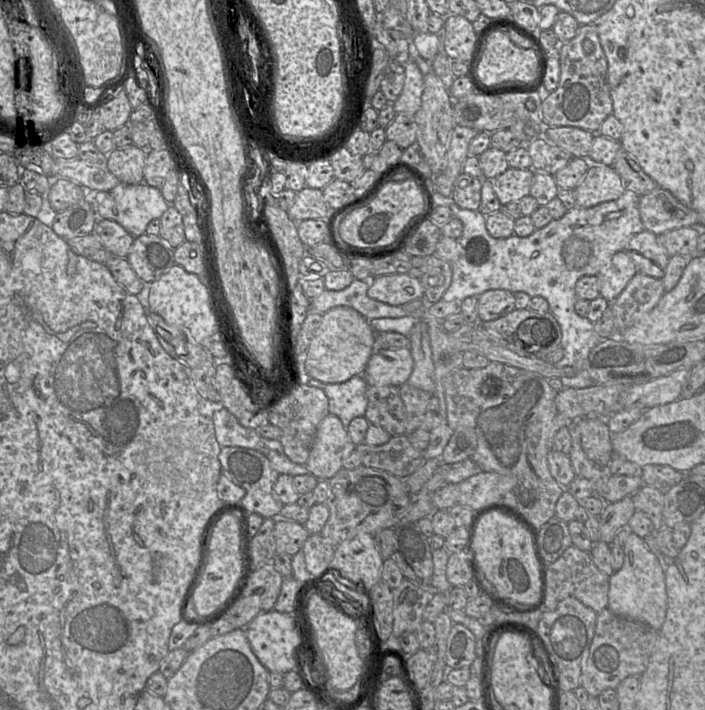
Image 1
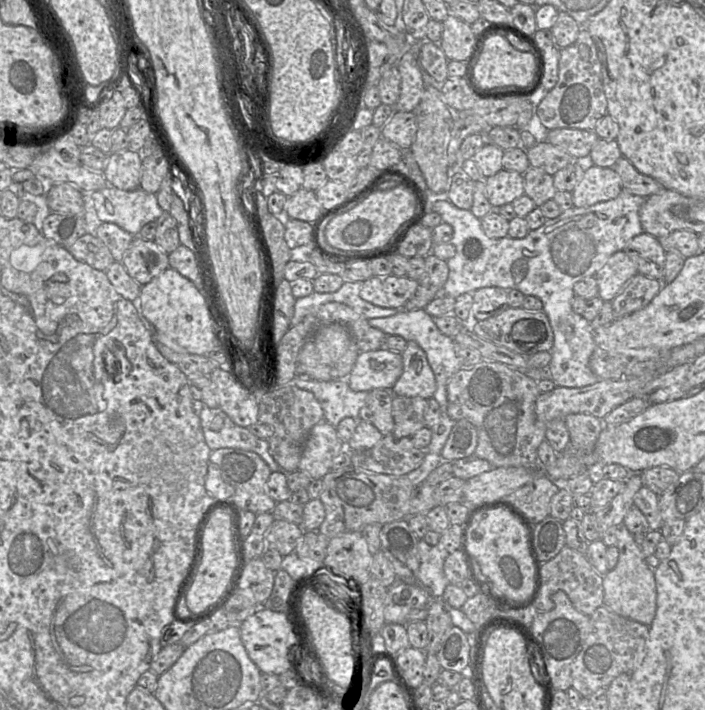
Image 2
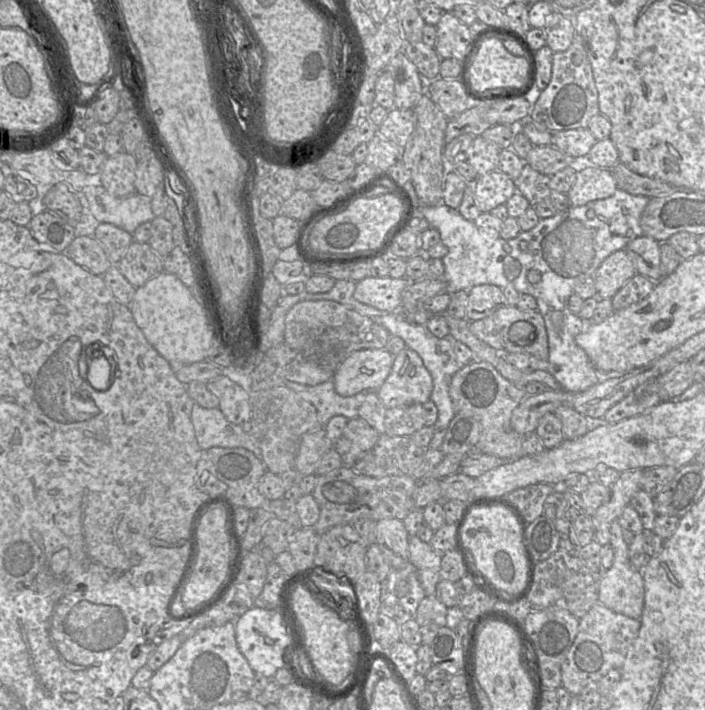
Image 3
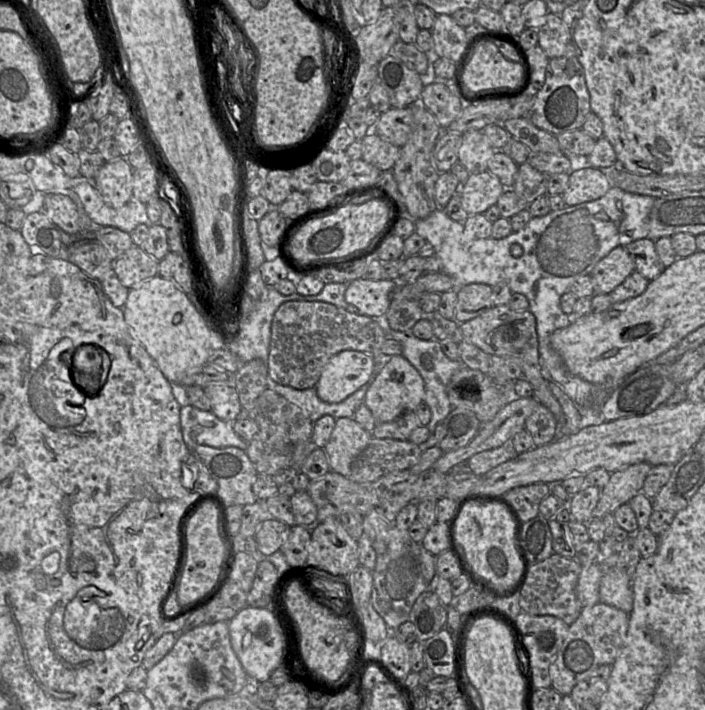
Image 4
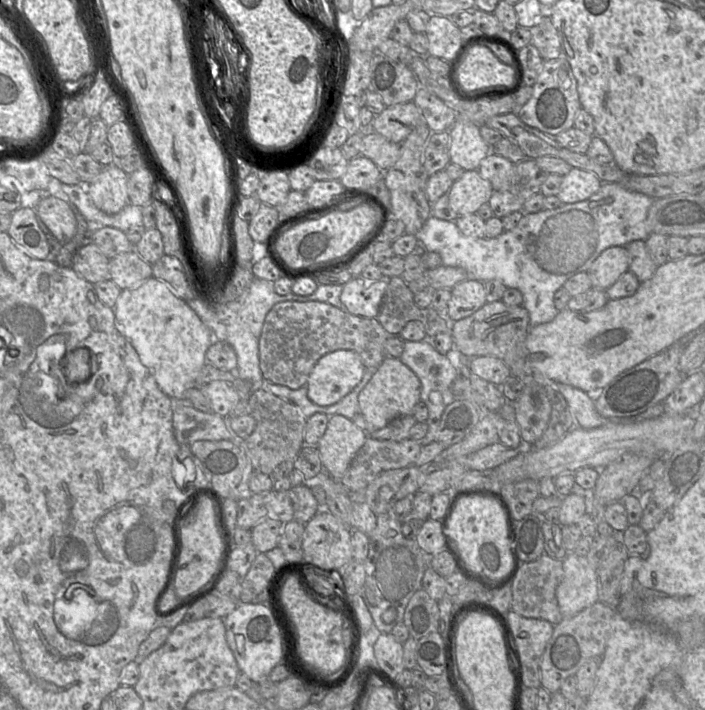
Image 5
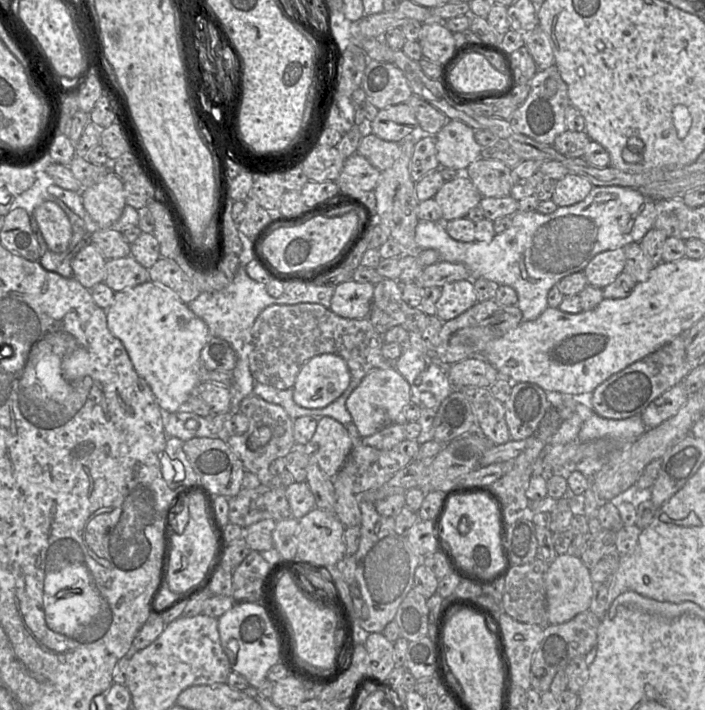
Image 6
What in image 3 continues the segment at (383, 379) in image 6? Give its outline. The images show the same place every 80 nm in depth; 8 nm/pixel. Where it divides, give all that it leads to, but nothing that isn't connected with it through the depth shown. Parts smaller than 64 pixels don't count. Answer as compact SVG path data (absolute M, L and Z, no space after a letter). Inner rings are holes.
M405 348L394 356L391 372L377 389L377 394L387 408L424 404L430 400L433 379L421 357Z

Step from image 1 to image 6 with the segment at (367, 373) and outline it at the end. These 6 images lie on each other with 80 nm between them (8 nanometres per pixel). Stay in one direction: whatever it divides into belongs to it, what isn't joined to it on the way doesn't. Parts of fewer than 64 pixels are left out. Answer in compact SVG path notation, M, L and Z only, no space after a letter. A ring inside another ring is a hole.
M320 354L300 369L292 388L293 399L303 408L324 408L344 393L350 381L351 375L342 357Z

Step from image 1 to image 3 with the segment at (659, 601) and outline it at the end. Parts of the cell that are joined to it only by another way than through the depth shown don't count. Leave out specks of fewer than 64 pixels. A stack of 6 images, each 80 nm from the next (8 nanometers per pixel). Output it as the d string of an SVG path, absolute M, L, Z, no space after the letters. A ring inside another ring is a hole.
M618 520L610 524L610 545L614 550L614 562L600 576L598 603L617 613L640 620L644 607L644 580L641 572L630 565L628 544L623 539L622 531Z

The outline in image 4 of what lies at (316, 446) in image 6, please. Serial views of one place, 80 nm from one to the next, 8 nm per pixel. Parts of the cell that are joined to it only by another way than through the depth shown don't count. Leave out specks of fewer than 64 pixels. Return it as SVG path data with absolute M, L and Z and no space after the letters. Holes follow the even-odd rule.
M337 418L330 438L323 447L330 470L348 477L352 462L367 447L371 438L371 432L362 428L353 418Z

